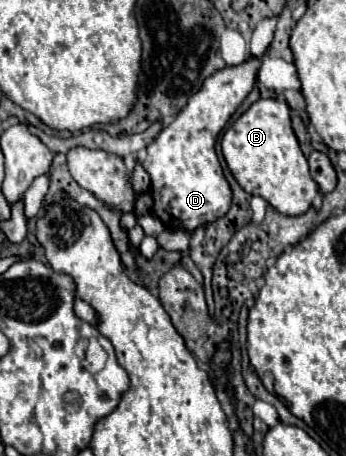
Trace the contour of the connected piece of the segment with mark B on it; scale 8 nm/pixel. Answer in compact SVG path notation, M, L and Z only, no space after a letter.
M261 98L249 106L223 134L221 150L225 162L239 182L239 186L265 198L275 210L287 216L299 216L309 210L319 194L315 180L309 174L307 158L303 156L299 142L291 128L289 104L275 98Z

